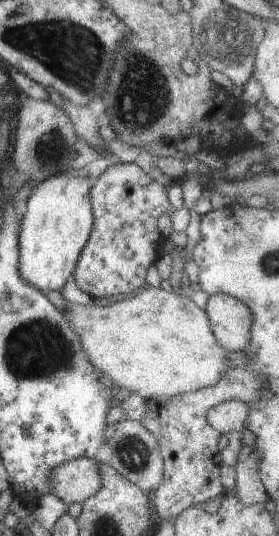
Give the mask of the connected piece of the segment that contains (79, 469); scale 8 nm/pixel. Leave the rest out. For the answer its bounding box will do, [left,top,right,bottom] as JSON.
[50,458,101,505]

